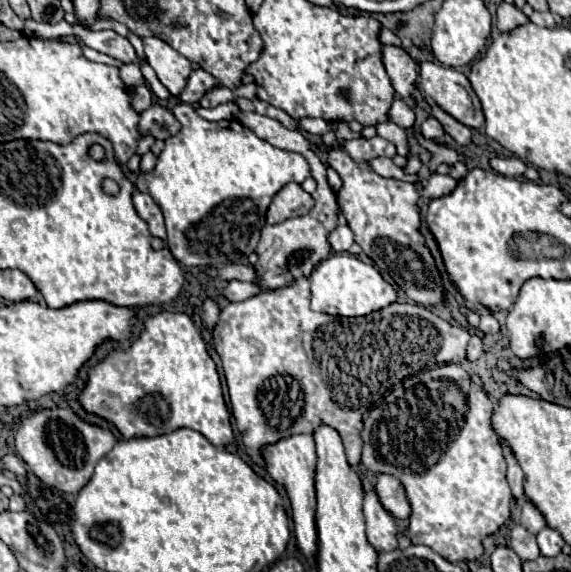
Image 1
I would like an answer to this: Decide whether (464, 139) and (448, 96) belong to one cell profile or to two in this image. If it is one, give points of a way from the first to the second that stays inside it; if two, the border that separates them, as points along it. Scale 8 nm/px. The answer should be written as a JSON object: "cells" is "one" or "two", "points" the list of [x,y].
{"cells":"two","points":[[432,103],[436,103],[440,109],[454,117],[456,121],[471,127],[471,129]]}

